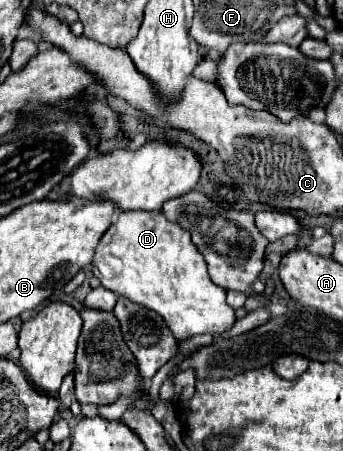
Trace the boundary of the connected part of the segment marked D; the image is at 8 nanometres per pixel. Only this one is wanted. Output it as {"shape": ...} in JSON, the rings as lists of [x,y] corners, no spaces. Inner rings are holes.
{"shape":[[[121,211],[119,217],[109,225],[107,233],[103,233],[95,257],[91,263],[93,275],[99,279],[99,283],[117,293],[119,297],[125,297],[133,303],[139,303],[155,313],[159,313],[169,329],[173,331],[177,341],[185,341],[193,335],[201,333],[211,333],[211,335],[221,335],[223,331],[231,329],[235,323],[235,311],[225,303],[225,289],[215,285],[209,279],[207,265],[203,255],[195,249],[191,235],[181,229],[179,223],[171,223],[165,219],[161,211],[151,213],[151,211]]]}

